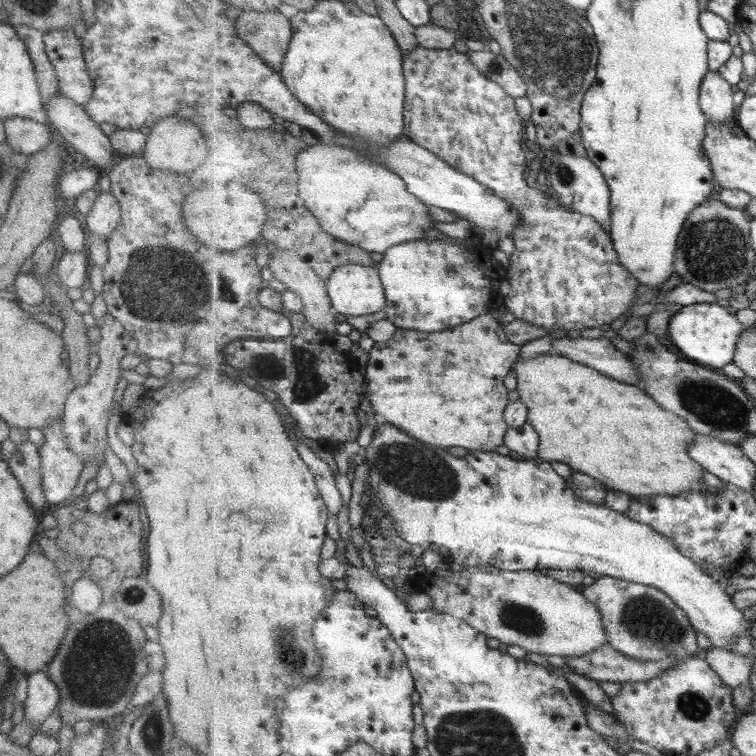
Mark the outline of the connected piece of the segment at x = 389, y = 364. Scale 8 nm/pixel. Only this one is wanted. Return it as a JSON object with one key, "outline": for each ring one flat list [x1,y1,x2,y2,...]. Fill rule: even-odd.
{"outline":[[484,314,478,316,475,320,461,324,459,326,450,328,441,332,421,332,413,329,398,329,395,336,391,340,385,342,375,342,372,349,368,353,367,365,364,368,365,382,366,382,366,398,371,402,372,408,375,410,375,414,379,420,383,421,383,416,389,424,401,428,403,432,409,432,413,438,419,438,419,440,425,440,429,444,435,444,435,446,451,448,451,446,461,446,467,451,485,451,491,452,499,446,505,444,505,437,508,435,510,429,509,423,506,420,505,411,509,406,509,390,505,388,503,380,507,378,507,374,514,370,515,363,520,357,522,351,522,345,513,344,507,334,503,332,503,324,493,315]]}

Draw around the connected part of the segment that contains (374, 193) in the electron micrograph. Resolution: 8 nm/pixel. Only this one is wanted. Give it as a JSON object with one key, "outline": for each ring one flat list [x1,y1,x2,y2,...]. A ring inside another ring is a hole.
{"outline":[[318,142,297,155,296,168,300,173,300,197,320,220,321,226,331,236,364,248,367,252,384,254,392,246,424,239,423,232,432,228,433,222,437,222,431,219,428,205,409,192,407,183,401,176,349,147]]}

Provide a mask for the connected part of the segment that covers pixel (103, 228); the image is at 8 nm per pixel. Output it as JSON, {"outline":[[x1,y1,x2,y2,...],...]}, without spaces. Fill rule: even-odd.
{"outline":[[99,192,93,201,91,210,82,217,86,232,105,241,120,221,120,206,109,192]]}

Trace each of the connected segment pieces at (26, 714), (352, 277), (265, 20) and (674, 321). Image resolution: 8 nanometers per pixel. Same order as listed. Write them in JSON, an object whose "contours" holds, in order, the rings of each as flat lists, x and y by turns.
{"contours":[[[44,668,26,676,26,699,23,707,23,722,32,726,35,733,41,723,53,712,59,700,57,687,46,675]],[[349,264,337,268,326,281,329,298,340,317,369,316,385,310,385,285,377,267]],[[245,11,235,14,238,35,271,68,282,72,294,35,292,20,279,11]],[[712,302,682,307,672,316,668,334,672,342,688,360,703,367,719,371,723,366,734,362,739,339,746,329,735,318,732,309]]]}

